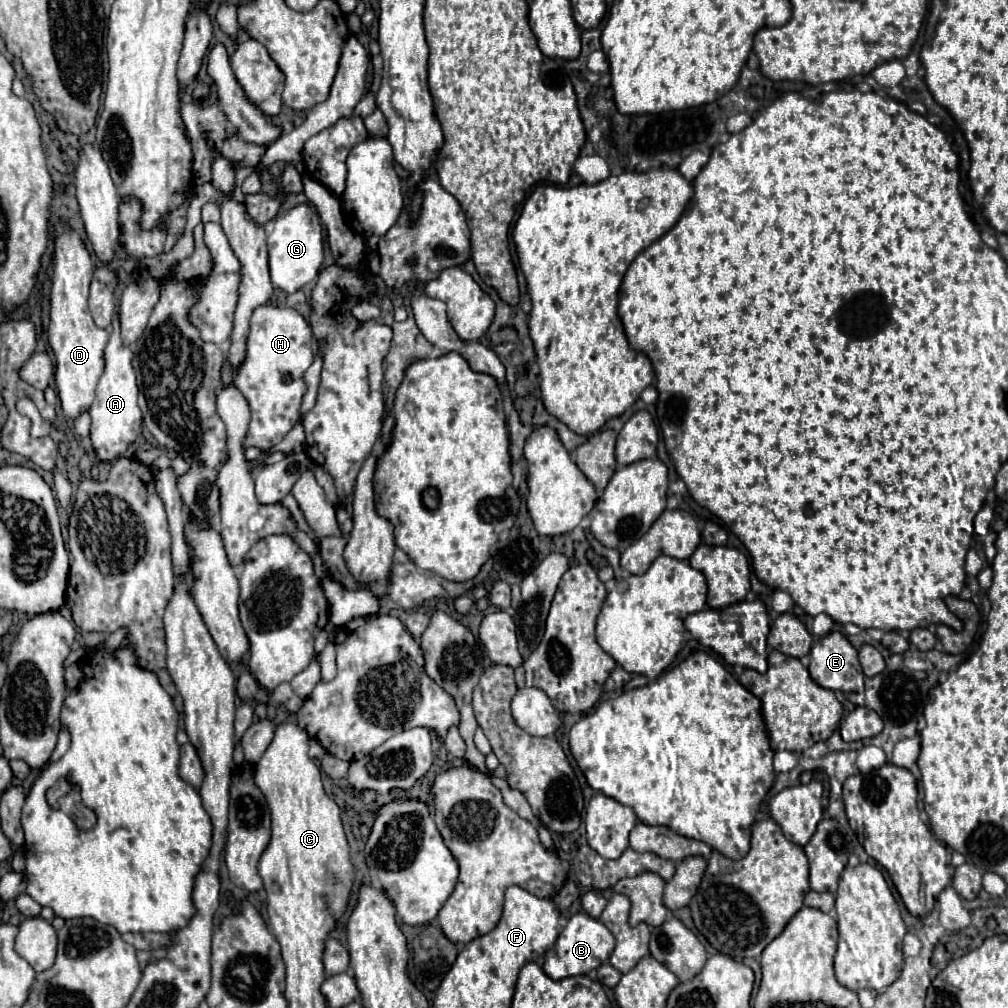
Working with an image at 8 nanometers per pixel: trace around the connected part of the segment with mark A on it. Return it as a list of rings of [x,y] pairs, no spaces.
[[[115,321],[109,345],[105,349],[105,371],[99,379],[95,401],[89,407],[91,441],[95,447],[97,459],[101,461],[121,457],[141,431],[143,415],[137,405],[137,383],[135,383],[135,371],[131,367],[131,359],[133,359],[133,353],[129,347],[123,345],[121,335],[119,335],[119,321]]]

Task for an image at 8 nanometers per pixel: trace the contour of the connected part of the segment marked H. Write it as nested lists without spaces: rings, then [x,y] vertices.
[[[261,305],[251,315],[247,351],[239,367],[229,369],[229,361],[223,361],[221,383],[223,387],[235,385],[249,403],[251,421],[247,427],[243,447],[271,449],[275,447],[285,433],[293,429],[301,413],[301,397],[305,393],[303,373],[313,363],[313,333],[309,323],[291,307]]]

